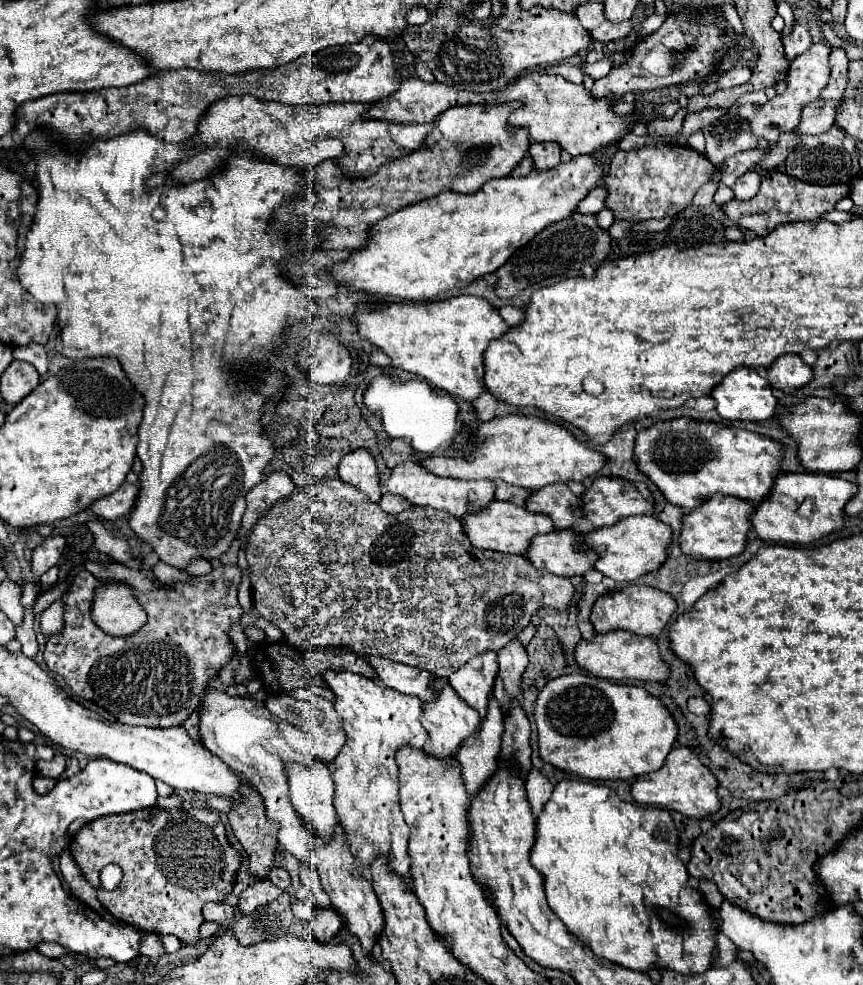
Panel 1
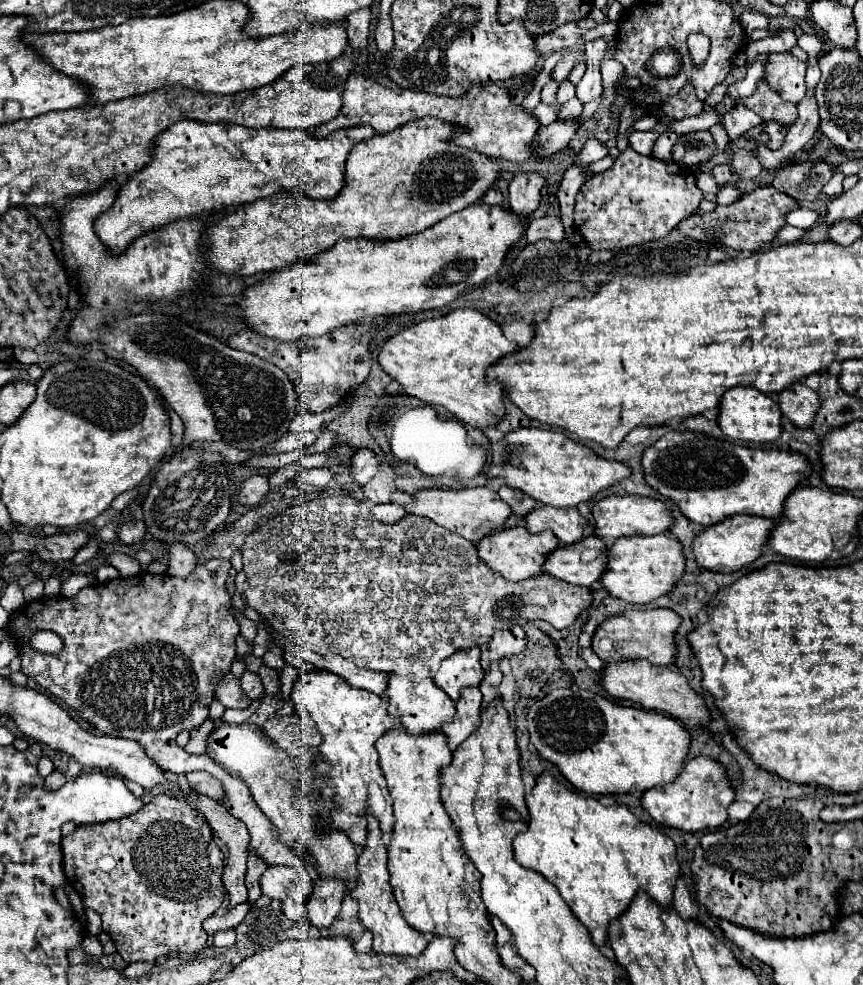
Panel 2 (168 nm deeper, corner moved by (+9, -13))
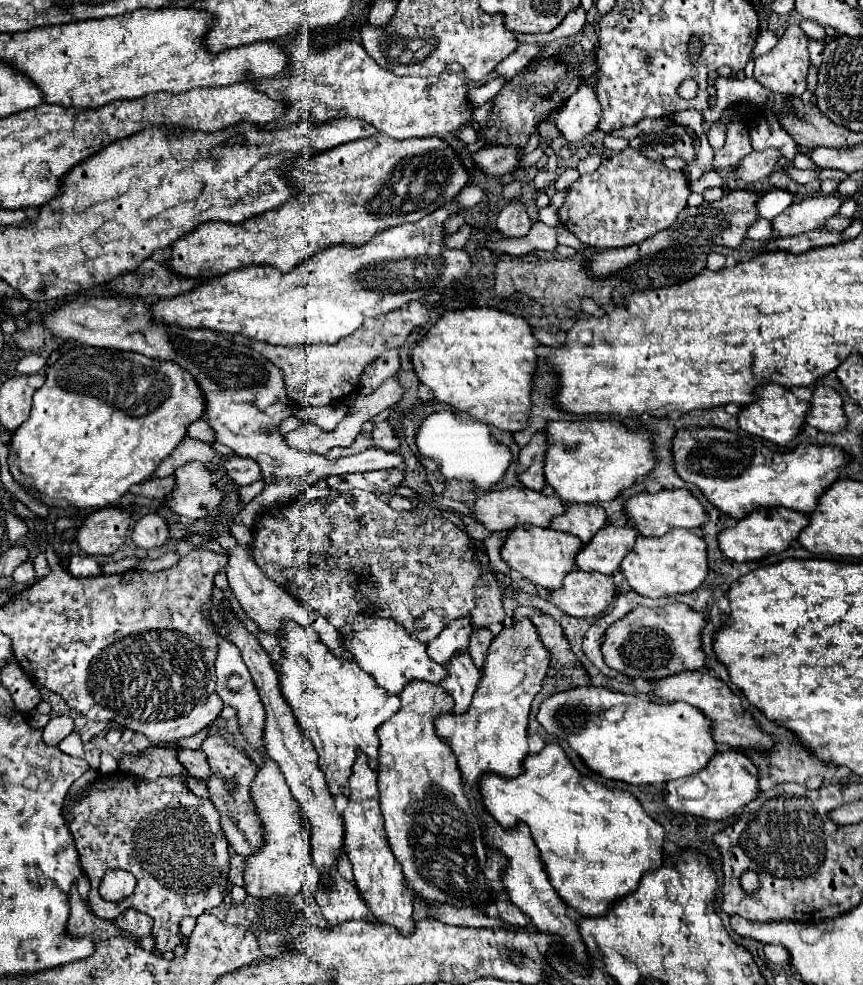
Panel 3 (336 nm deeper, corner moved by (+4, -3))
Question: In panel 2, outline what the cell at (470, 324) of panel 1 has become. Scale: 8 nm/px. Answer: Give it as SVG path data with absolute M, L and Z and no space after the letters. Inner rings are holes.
M457 309L439 319L427 319L391 337L379 355L379 365L405 389L407 395L433 407L445 407L459 421L483 429L495 427L503 415L503 385L487 381L487 369L517 351L501 327L475 309Z

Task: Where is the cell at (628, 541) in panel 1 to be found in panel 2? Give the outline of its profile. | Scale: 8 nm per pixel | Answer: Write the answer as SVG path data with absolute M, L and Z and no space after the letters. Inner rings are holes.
M655 535L655 537L633 537L633 539L617 539L609 547L609 569L601 577L603 587L613 595L627 603L651 603L661 595L673 591L677 581L685 571L685 553L683 545L673 535Z

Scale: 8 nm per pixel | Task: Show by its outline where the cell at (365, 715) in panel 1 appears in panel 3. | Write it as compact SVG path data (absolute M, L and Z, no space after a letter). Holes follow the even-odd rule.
M286 621L280 645L284 649L284 657L278 665L282 695L292 707L302 733L312 739L320 755L320 769L326 775L328 791L348 797L348 779L358 751L362 751L368 757L368 765L378 771L380 741L376 729L400 709L400 697L388 695L356 663L334 657L314 629Z

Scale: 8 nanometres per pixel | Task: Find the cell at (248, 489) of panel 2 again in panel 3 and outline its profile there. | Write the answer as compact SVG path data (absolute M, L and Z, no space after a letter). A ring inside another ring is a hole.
M230 457L226 461L226 471L228 471L228 477L244 487L244 485L250 485L254 481L260 481L262 479L262 471L258 469L258 463L252 461L252 459L244 459L244 457Z

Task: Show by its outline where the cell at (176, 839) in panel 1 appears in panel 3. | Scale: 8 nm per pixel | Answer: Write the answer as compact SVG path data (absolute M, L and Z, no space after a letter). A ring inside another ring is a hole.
M120 773L118 777L110 777L106 781L94 783L86 797L74 805L64 807L64 811L70 811L70 831L76 841L76 851L80 855L80 865L86 877L90 879L90 907L92 911L102 919L116 919L120 913L124 913L128 907L138 909L154 919L152 937L156 941L158 951L172 951L176 945L180 945L180 933L178 925L182 917L198 917L204 911L218 907L224 901L226 887L228 887L228 865L230 865L230 853L228 853L228 841L220 829L220 815L210 799L196 797L184 783L182 777L158 777L156 781L148 783L134 775ZM110 869L124 869L134 873L136 877L136 889L132 897L110 903L100 897L98 887L102 883L102 877Z

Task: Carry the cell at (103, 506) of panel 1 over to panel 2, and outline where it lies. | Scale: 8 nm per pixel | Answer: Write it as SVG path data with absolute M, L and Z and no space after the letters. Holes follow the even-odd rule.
M129 521L129 523L123 523L119 527L119 539L125 543L125 545L135 545L135 543L141 543L143 537L147 533L147 527L143 521Z

